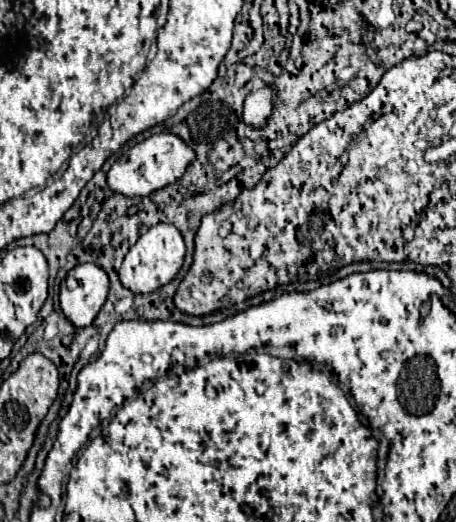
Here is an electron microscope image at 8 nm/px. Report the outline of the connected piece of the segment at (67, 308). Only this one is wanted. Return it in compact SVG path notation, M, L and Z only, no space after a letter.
M94 262L78 264L72 270L72 276L78 286L74 290L68 290L66 284L60 286L60 308L76 328L86 328L94 322L106 302L110 280L108 274Z

